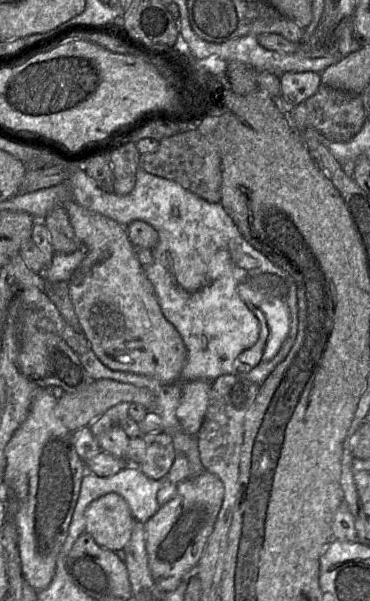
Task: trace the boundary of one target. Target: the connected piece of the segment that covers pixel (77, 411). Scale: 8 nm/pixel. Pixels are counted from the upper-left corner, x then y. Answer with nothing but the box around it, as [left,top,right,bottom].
[55,379,155,433]

